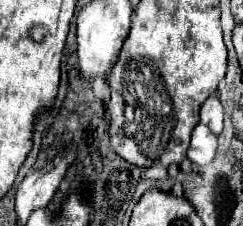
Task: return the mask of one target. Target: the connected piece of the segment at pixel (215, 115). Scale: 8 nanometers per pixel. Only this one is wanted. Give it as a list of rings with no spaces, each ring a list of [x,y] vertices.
[[[211,94],[205,104],[201,106],[201,122],[207,124],[213,134],[221,134],[223,130],[223,106],[219,102],[217,94]]]

